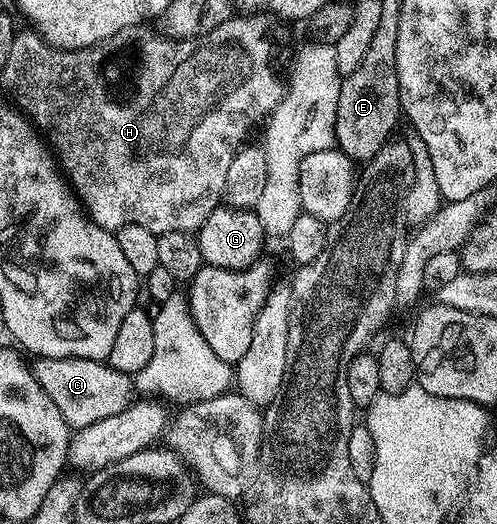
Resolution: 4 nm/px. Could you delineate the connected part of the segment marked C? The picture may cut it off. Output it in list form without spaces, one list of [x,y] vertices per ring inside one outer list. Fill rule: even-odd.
[[[74,356],[64,358],[34,359],[31,364],[39,386],[59,406],[59,414],[69,423],[70,429],[91,426],[91,422],[99,422],[103,418],[111,418],[129,407],[135,400],[135,384],[130,373],[120,372],[107,362],[100,360],[84,360]]]

